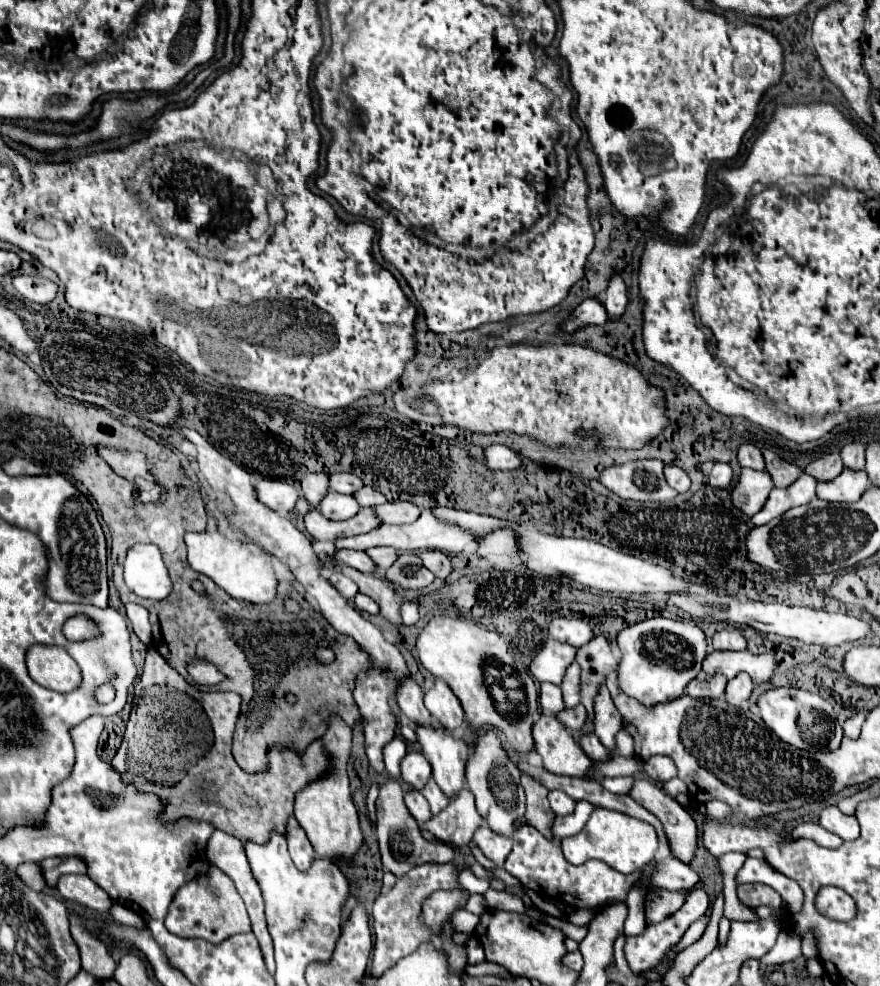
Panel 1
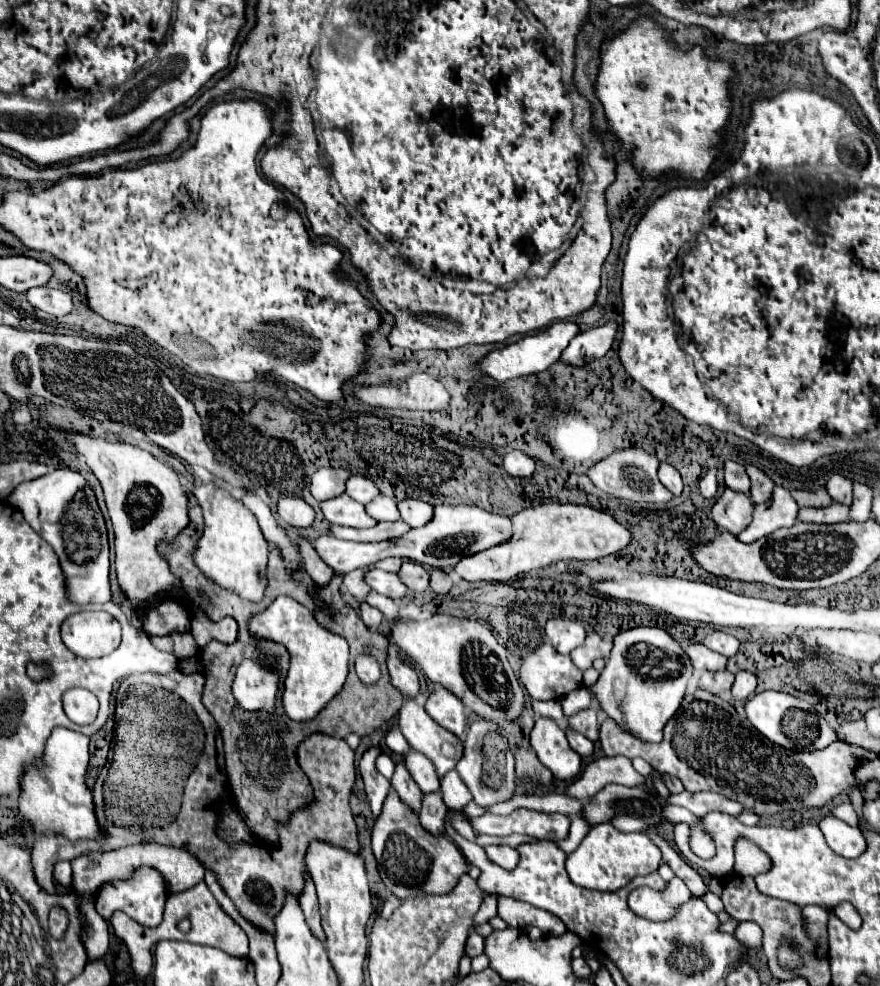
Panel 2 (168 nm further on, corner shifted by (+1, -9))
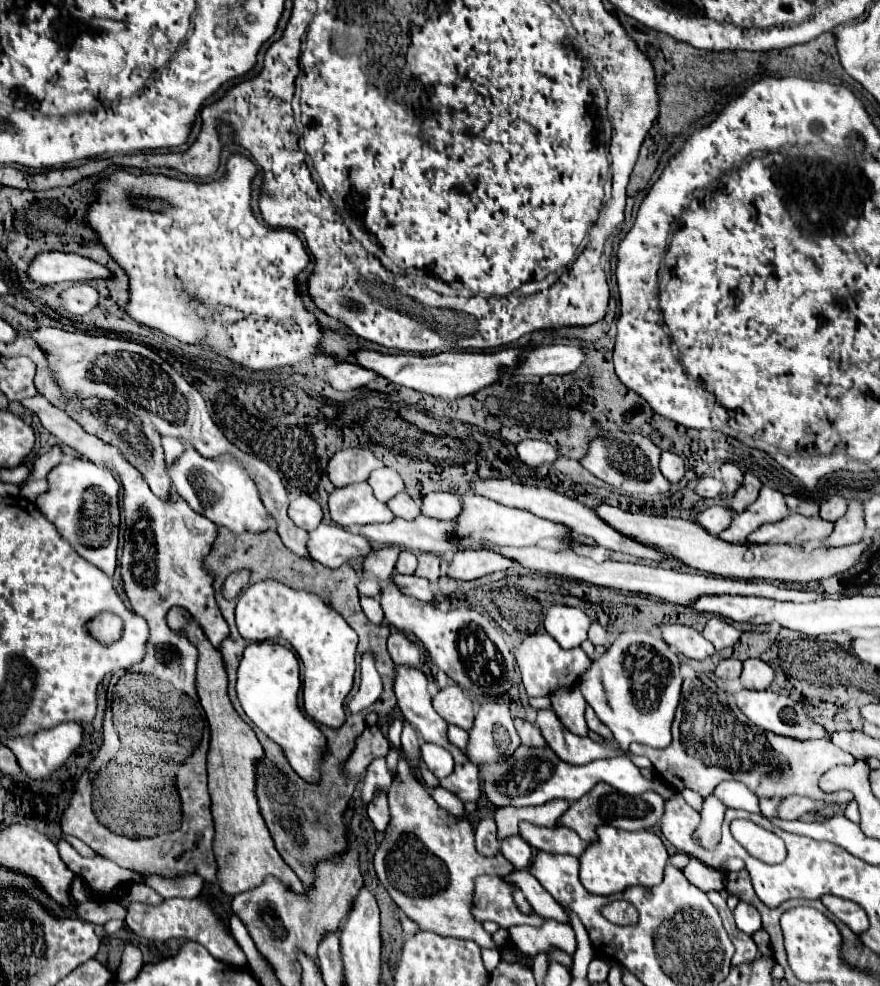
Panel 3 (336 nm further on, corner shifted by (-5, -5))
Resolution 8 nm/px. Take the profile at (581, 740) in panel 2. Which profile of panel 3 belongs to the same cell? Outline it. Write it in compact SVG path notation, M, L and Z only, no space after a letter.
M577 687L551 695L551 703L553 703L553 711L557 713L557 717L561 719L561 723L569 731L573 731L575 735L587 735L589 733L585 717L583 717L585 699Z

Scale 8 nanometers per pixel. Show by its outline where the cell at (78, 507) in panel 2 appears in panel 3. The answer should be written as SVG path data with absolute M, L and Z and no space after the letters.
M75 459L69 463L59 463L47 475L49 489L35 499L37 509L45 519L49 519L59 535L69 541L69 545L105 575L115 573L115 553L117 553L117 533L119 533L119 483L105 467L95 463Z

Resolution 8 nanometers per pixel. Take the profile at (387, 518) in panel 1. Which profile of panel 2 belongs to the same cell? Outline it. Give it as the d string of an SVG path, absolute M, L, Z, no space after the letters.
M405 499L399 505L401 519L411 527L423 527L433 517L433 505L421 499Z

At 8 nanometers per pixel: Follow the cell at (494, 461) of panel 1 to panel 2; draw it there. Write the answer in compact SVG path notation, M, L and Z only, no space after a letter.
M509 451L505 455L505 471L513 477L531 477L535 471L535 461L521 451Z

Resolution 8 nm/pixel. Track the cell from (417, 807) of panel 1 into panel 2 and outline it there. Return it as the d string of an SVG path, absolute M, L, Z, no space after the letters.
M399 761L397 767L395 767L395 775L391 779L391 785L393 789L399 793L401 801L407 803L411 809L419 811L421 809L421 789L417 787L417 783L413 781L413 777L409 777L407 773L407 767L405 767L405 761Z

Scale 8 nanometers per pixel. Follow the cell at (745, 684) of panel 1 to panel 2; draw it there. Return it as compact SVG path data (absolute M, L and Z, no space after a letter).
M739 671L733 683L733 697L745 701L749 695L753 695L755 687L757 687L757 677L749 671Z

